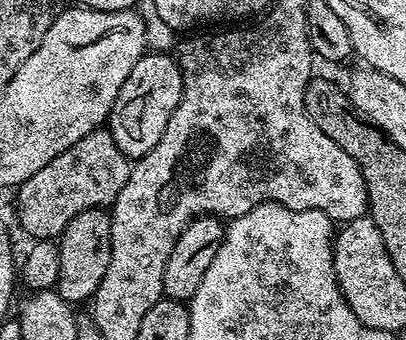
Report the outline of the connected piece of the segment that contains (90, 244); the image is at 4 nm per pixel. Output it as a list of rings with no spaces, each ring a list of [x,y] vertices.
[[[106,208],[90,209],[81,211],[81,215],[73,215],[73,219],[69,219],[69,227],[65,227],[65,231],[59,234],[57,244],[61,255],[61,271],[57,291],[68,303],[87,303],[94,298],[97,287],[101,287],[101,279],[105,279],[105,270],[109,267],[112,235],[111,214]]]

